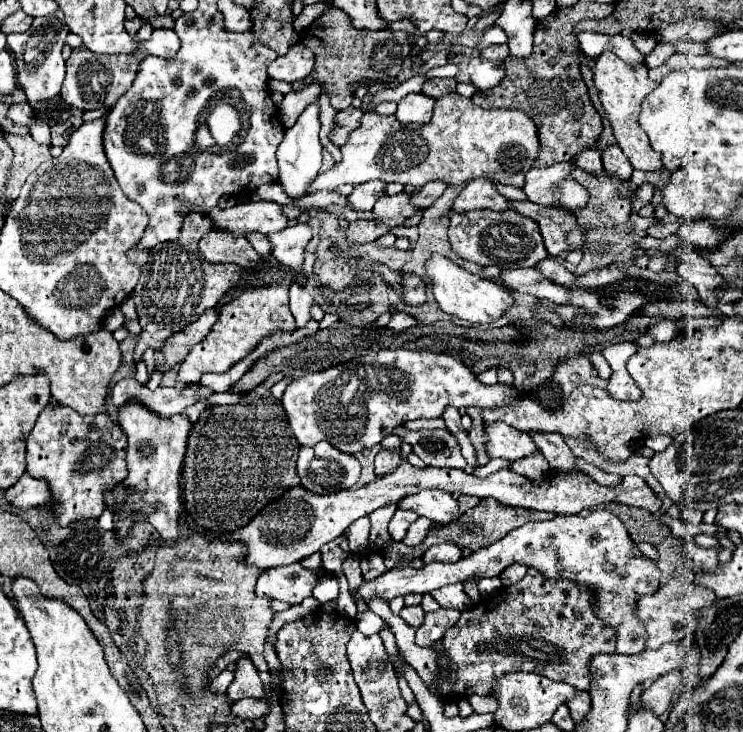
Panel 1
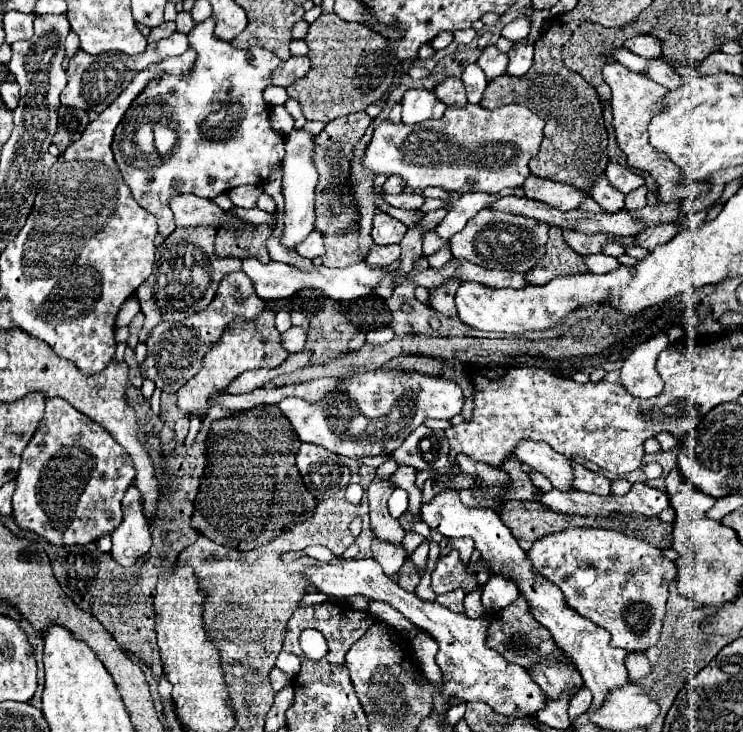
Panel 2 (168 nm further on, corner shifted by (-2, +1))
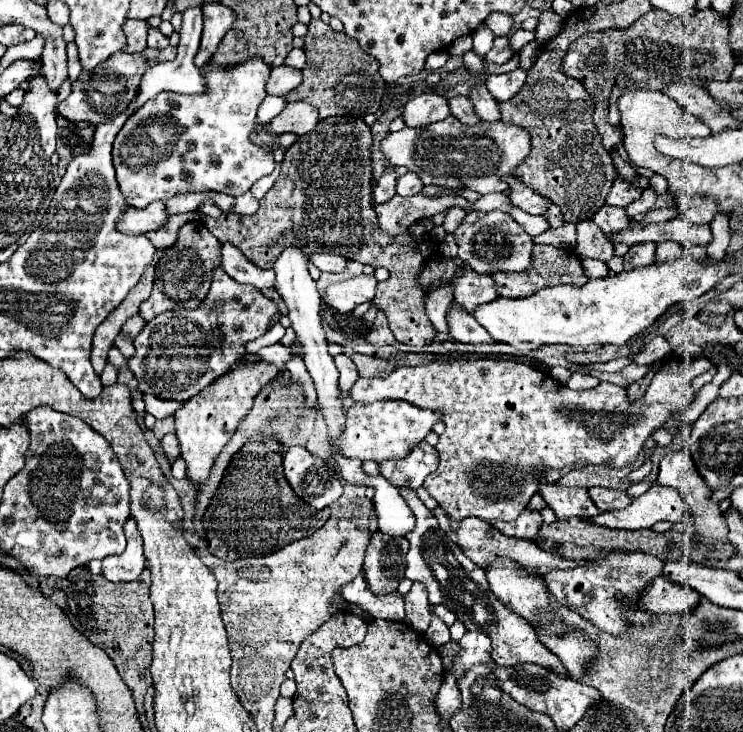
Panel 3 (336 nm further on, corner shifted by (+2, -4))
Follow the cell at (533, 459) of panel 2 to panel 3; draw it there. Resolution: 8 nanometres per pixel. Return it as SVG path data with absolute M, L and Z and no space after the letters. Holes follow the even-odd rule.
M542 483L540 495L554 509L556 517L592 517L598 515L600 509L588 497L588 489L584 487L562 487L560 483Z

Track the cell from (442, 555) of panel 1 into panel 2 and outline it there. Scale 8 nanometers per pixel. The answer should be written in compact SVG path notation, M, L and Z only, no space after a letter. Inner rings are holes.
M458 538L458 540L450 540L450 548L456 548L460 552L460 560L464 560L468 564L470 556L474 552L474 542L472 542L472 538Z

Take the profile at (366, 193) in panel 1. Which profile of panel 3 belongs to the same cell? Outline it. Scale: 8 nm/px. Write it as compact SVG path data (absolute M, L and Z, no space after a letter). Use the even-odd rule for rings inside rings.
M406 173L406 175L398 177L396 193L398 193L398 195L402 195L402 197L406 197L406 195L416 195L416 193L420 193L420 189L422 189L422 187L424 187L424 185L420 183L418 175Z

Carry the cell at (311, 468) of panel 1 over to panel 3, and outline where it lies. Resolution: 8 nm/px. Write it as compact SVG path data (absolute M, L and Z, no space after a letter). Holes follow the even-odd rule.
M290 447L284 453L282 467L296 495L300 495L300 499L310 503L314 509L328 507L344 491L344 483L334 467L310 453L306 447Z

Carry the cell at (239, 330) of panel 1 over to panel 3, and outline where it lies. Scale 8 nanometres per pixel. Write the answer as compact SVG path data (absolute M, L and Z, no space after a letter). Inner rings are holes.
M246 361L236 363L228 373L224 373L220 379L212 381L208 387L204 387L196 397L188 399L176 413L176 437L182 449L182 457L188 465L188 477L192 483L200 485L206 481L216 455L222 451L222 447L230 441L230 435L236 431L240 419L248 413L252 407L252 401L256 393L274 377L278 375L278 369L272 363L266 361Z

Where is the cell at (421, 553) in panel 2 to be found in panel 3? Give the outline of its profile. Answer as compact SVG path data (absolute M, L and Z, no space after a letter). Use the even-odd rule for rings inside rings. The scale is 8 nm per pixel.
M420 581L412 583L412 589L404 597L404 603L406 603L406 623L412 625L418 633L426 633L430 625L430 603L426 587Z

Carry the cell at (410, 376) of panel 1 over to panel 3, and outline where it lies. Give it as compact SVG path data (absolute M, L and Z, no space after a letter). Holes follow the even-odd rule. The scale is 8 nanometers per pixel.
M382 399L374 403L354 403L346 409L346 425L344 431L332 439L340 451L340 455L348 459L360 461L376 461L382 463L386 459L402 459L412 451L412 447L424 439L430 429L442 421L442 411L436 409L420 409L408 401Z

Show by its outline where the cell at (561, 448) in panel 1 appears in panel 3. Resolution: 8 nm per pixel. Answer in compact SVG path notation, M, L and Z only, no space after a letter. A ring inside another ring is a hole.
M590 487L588 489L590 499L600 511L612 511L612 509L622 509L630 503L630 497L626 491L620 489L606 489L606 487Z

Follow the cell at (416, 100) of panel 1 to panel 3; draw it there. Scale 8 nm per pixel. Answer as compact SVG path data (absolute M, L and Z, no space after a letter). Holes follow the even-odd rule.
M424 93L404 105L402 119L408 127L424 127L448 117L448 101L436 93Z

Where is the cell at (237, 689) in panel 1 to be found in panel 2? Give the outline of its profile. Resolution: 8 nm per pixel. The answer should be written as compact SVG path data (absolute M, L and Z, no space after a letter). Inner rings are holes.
M274 667L270 672L270 682L272 682L272 688L278 692L278 690L282 690L284 686L292 684L292 678L279 668Z

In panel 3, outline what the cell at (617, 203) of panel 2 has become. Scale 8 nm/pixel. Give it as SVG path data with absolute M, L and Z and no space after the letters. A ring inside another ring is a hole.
M604 205L596 211L596 215L592 217L592 221L604 231L604 233L614 233L620 231L624 227L628 227L630 219L626 217L622 207L614 207L614 205Z

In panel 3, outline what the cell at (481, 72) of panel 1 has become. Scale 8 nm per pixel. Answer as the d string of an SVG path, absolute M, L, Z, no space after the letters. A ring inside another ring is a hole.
M496 37L492 49L486 53L484 59L490 61L490 63L496 63L496 65L502 65L502 63L506 63L512 55L514 55L514 51L512 51L510 45L508 45L508 37Z

